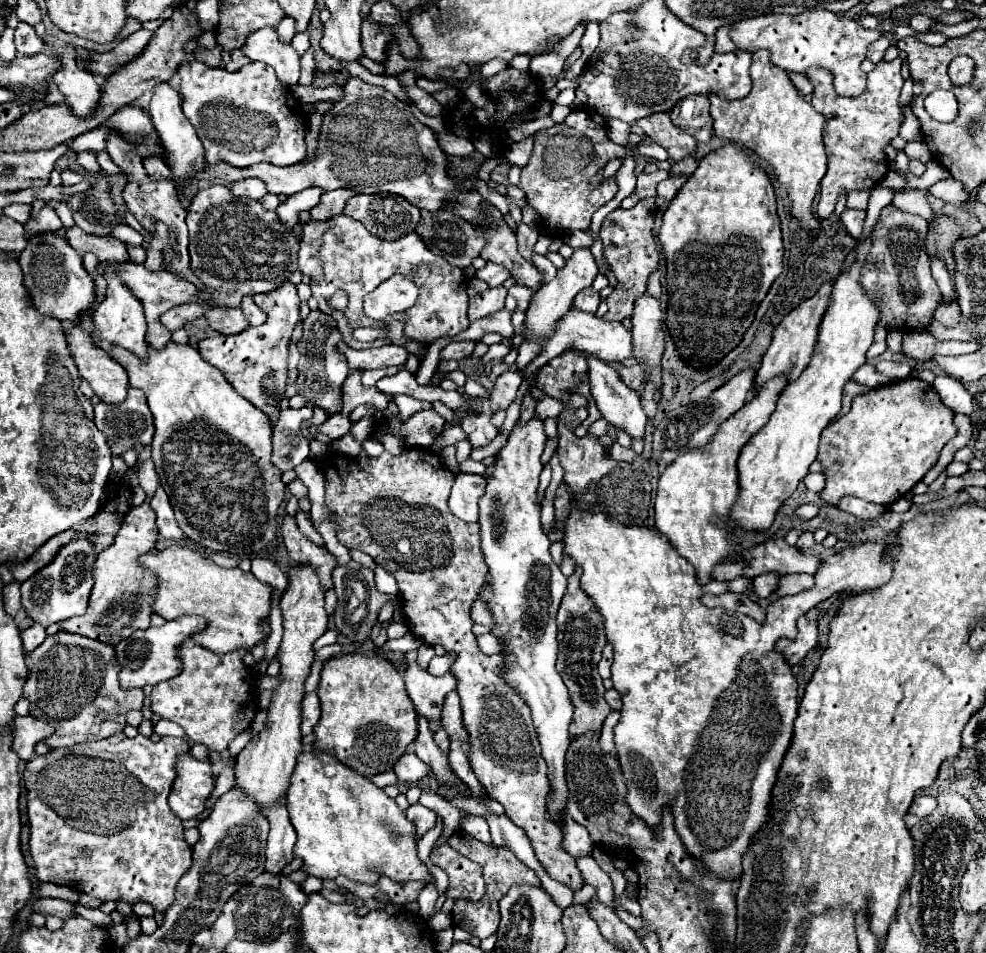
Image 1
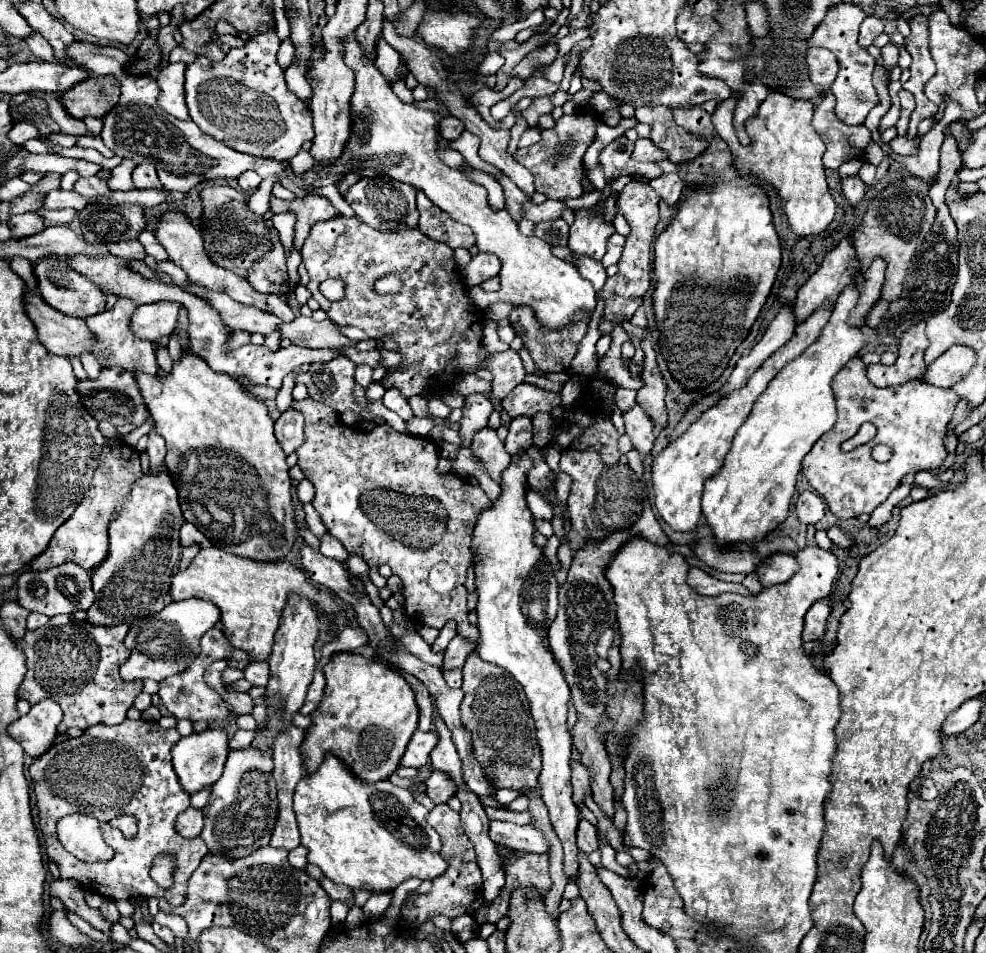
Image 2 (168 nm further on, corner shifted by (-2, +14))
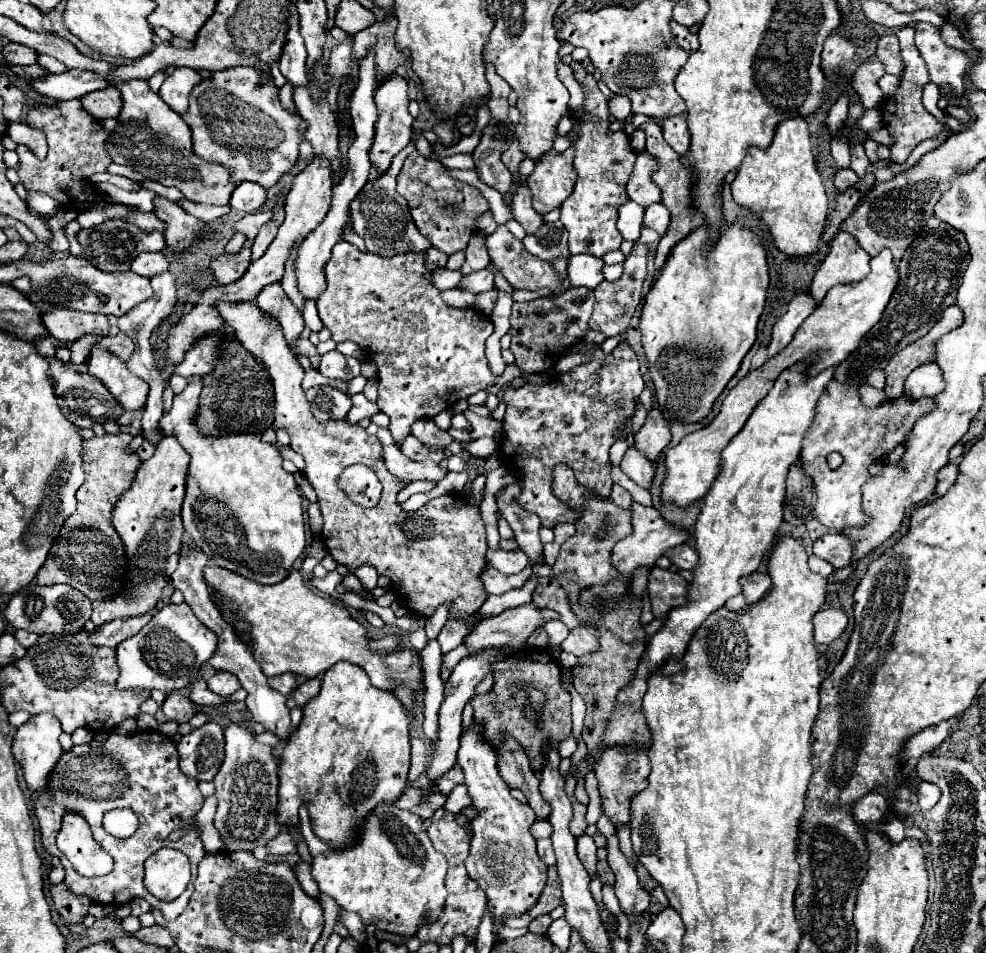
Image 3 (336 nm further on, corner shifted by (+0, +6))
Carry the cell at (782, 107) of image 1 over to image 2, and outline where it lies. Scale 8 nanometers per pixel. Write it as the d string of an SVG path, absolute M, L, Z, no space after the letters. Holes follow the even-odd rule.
M772 89L766 97L766 101L758 107L758 113L746 121L746 133L750 137L750 145L740 145L734 129L734 107L738 97L728 97L716 105L716 111L712 115L712 123L716 127L716 133L730 145L738 173L754 173L758 179L774 185L782 197L784 211L788 217L790 227L796 235L816 235L822 233L830 221L834 219L834 199L826 185L822 155L826 151L824 139L814 131L812 127L812 113L814 103L804 99L794 99L790 95L784 95L778 89Z

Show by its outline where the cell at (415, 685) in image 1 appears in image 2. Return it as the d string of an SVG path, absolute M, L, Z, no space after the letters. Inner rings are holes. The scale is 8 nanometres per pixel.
M456 637L446 653L444 653L444 663L442 663L442 671L450 671L450 669L462 669L464 667L464 661L466 661L466 655L474 649L474 645L470 641L464 641L462 637Z

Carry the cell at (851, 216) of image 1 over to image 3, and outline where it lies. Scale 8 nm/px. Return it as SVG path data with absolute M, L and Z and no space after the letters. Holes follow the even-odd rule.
M846 167L846 169L836 169L834 185L836 185L838 191L846 191L846 189L850 189L854 183L858 183L858 179L860 179L860 177L858 177L850 167Z

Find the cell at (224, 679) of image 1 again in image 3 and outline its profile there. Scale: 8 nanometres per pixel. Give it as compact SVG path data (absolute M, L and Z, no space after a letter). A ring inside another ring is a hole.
M170 693L162 703L162 711L170 721L176 721L176 723L186 723L196 713L194 703L182 693Z

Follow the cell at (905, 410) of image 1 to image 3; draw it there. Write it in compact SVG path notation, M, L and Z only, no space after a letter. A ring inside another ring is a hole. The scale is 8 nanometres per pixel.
M830 381L822 393L816 415L802 439L802 469L812 477L818 499L816 499L816 519L836 531L846 527L866 525L866 515L862 513L862 485L868 481L868 465L874 459L882 459L894 447L904 445L914 421L934 407L932 399L926 401L902 401L902 397L884 401L882 405L870 409L864 407L856 385L846 385ZM838 451L844 463L838 469L830 469L826 457Z

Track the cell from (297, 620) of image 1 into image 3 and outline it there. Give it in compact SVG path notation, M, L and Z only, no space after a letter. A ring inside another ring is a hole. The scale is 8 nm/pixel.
M284 673L284 675L276 675L276 677L268 677L268 685L288 697L296 689L296 675Z

